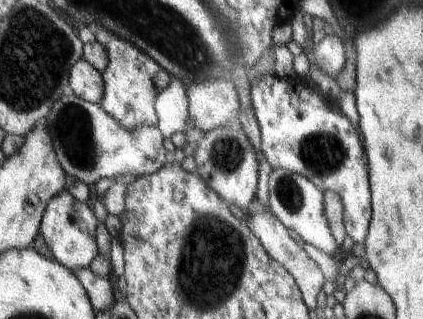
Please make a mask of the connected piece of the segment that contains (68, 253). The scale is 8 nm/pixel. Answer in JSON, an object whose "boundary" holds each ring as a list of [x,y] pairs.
{"boundary":[[[63,191],[47,202],[40,234],[55,260],[73,272],[81,268],[89,268],[93,259],[99,254],[95,240],[97,223],[99,220],[86,203],[79,202],[69,192]]]}

